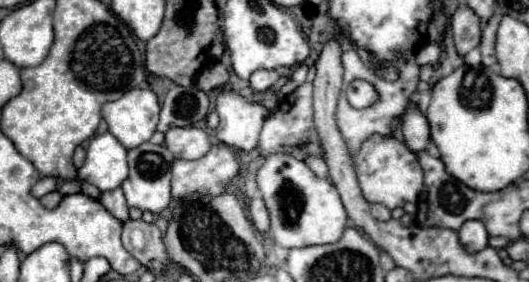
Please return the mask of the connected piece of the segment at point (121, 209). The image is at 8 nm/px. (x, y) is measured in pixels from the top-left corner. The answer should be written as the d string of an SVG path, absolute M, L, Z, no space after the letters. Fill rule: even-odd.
M114 189L114 191L106 191L102 193L100 197L100 203L120 221L128 221L128 203L126 203L126 197L122 193L122 189Z

